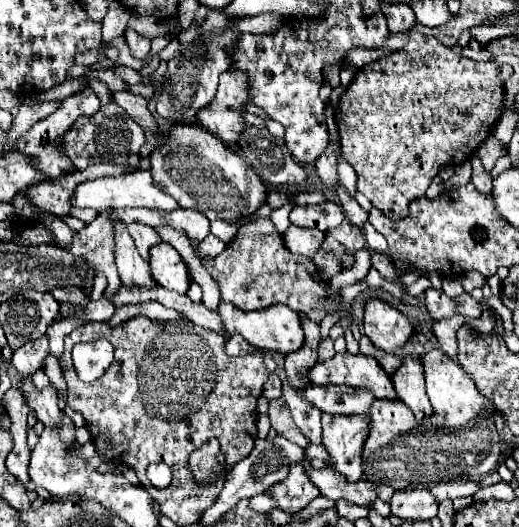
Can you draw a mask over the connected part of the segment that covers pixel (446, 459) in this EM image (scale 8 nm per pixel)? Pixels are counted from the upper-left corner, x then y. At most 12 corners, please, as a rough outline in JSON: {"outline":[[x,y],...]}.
{"outline":[[442,349],[415,425],[376,399],[362,453],[396,491],[480,481],[502,455],[494,405]]}

